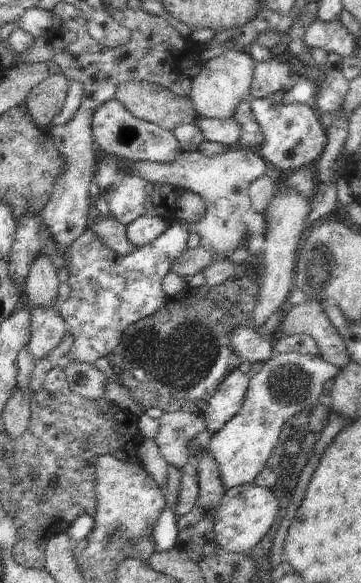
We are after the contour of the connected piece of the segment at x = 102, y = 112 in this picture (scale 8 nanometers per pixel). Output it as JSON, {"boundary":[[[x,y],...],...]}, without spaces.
{"boundary":[[[113,98],[106,101],[101,107],[98,107],[93,114],[92,119],[92,134],[95,141],[95,147],[103,154],[115,154],[123,159],[129,161],[149,160],[152,162],[173,162],[181,153],[183,149],[172,130],[166,130],[159,124],[148,122],[147,120],[134,116],[119,100]]]}

